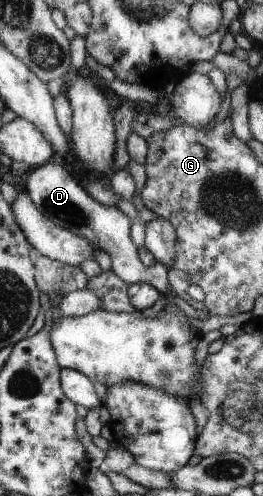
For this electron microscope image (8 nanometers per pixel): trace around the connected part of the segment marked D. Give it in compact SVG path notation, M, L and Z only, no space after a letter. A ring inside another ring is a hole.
M50 161L43 164L24 177L24 190L29 193L34 204L40 209L46 218L50 219L60 228L69 230L90 242L96 249L103 250L111 257L112 269L123 281L129 285L136 283L149 283L158 289L162 295L171 290L168 281L166 264L156 262L153 266L142 264L140 249L130 237L130 226L132 220L120 211L118 207L107 207L94 200L84 188L72 178L66 168L58 166L58 161Z

